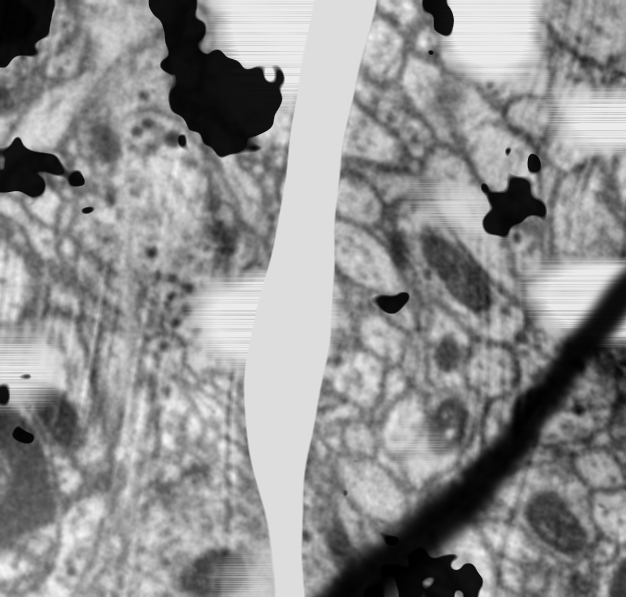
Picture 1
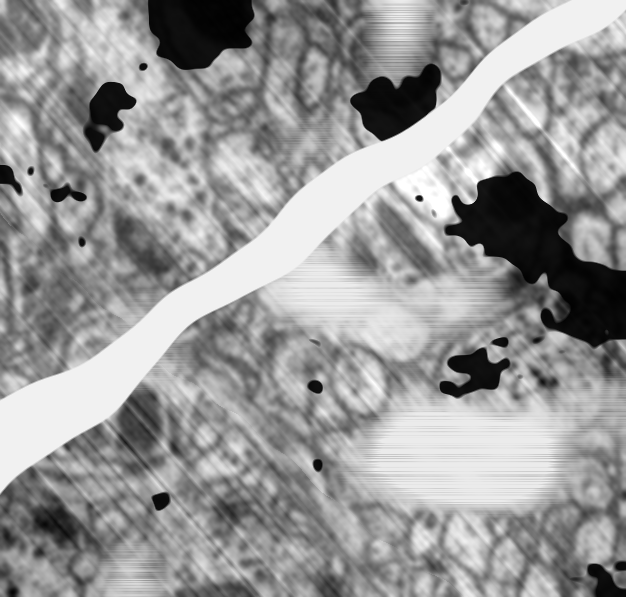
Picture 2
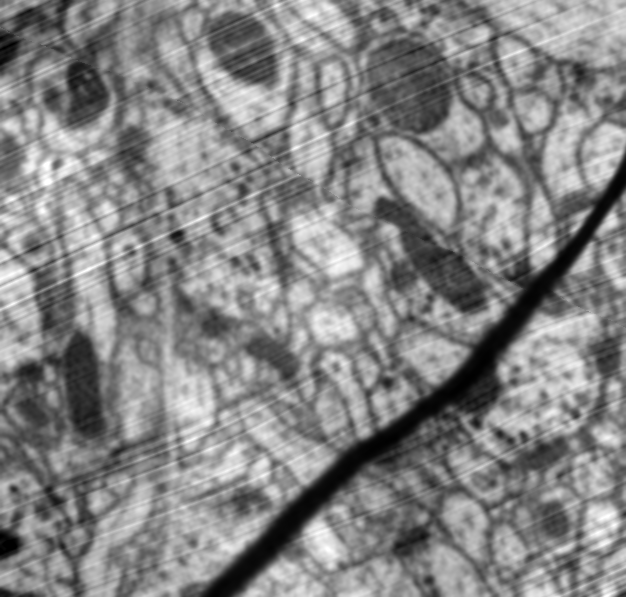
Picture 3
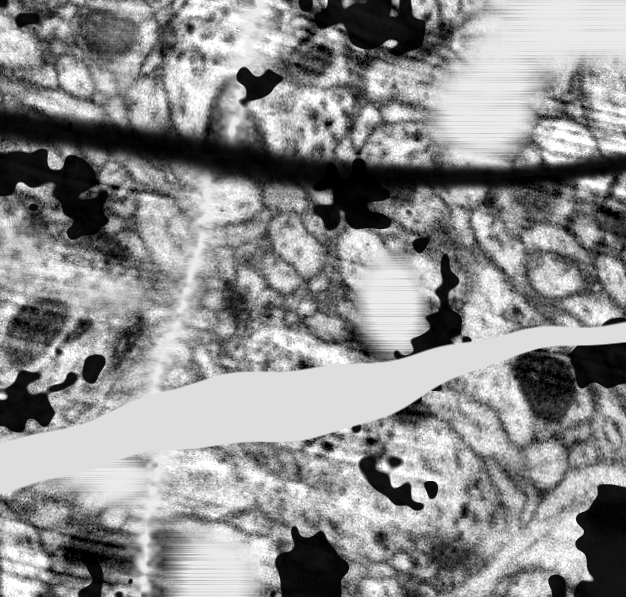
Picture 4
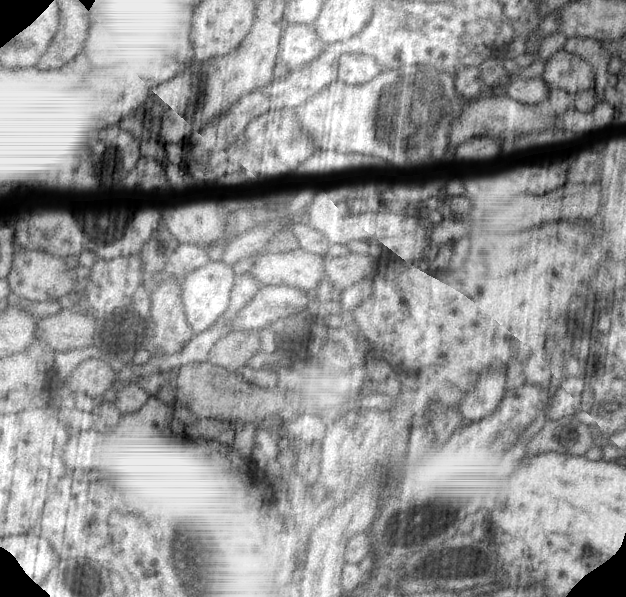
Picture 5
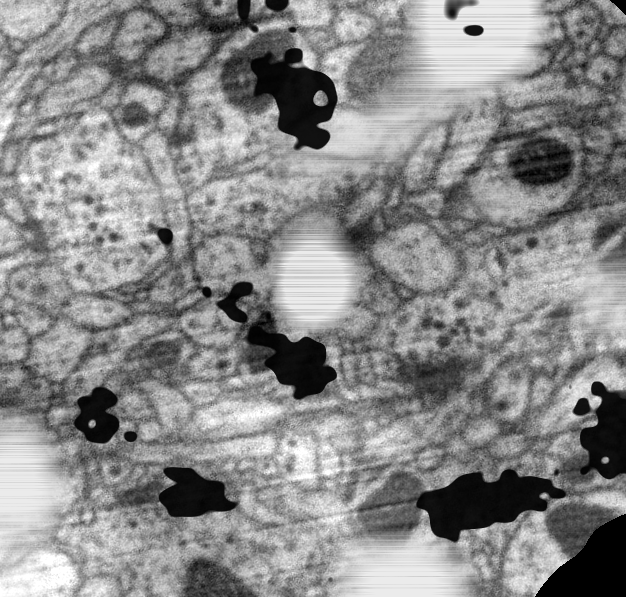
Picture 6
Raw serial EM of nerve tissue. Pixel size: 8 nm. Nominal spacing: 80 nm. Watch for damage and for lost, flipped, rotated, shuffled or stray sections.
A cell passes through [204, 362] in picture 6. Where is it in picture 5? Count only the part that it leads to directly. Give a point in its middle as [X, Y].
[267, 302]

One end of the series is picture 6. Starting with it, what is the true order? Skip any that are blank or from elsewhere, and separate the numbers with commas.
6, 2, 3, 5, 4, 1

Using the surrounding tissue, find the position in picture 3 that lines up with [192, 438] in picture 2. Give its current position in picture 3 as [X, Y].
[203, 438]

